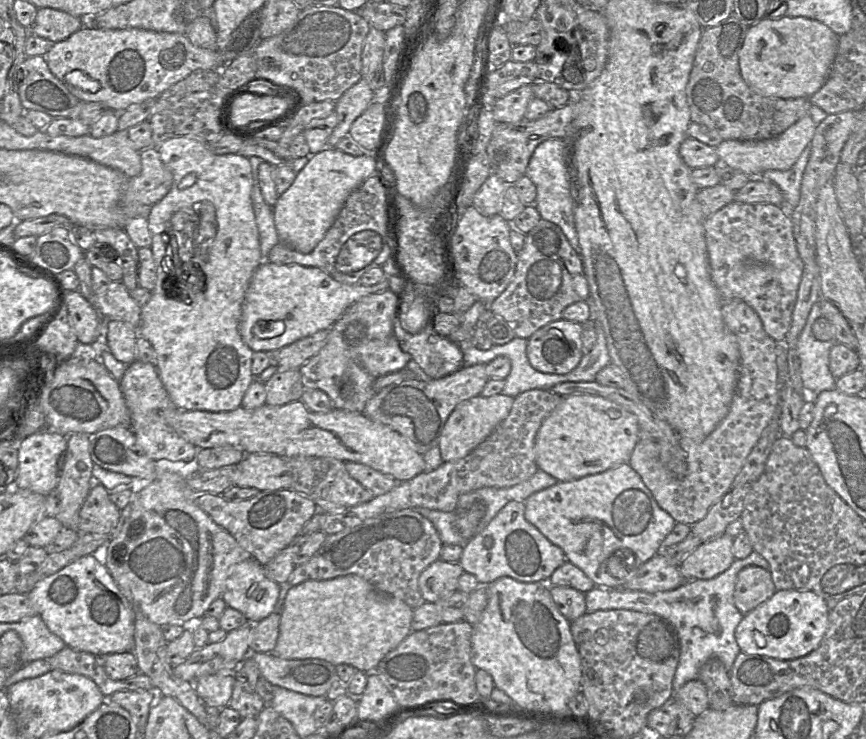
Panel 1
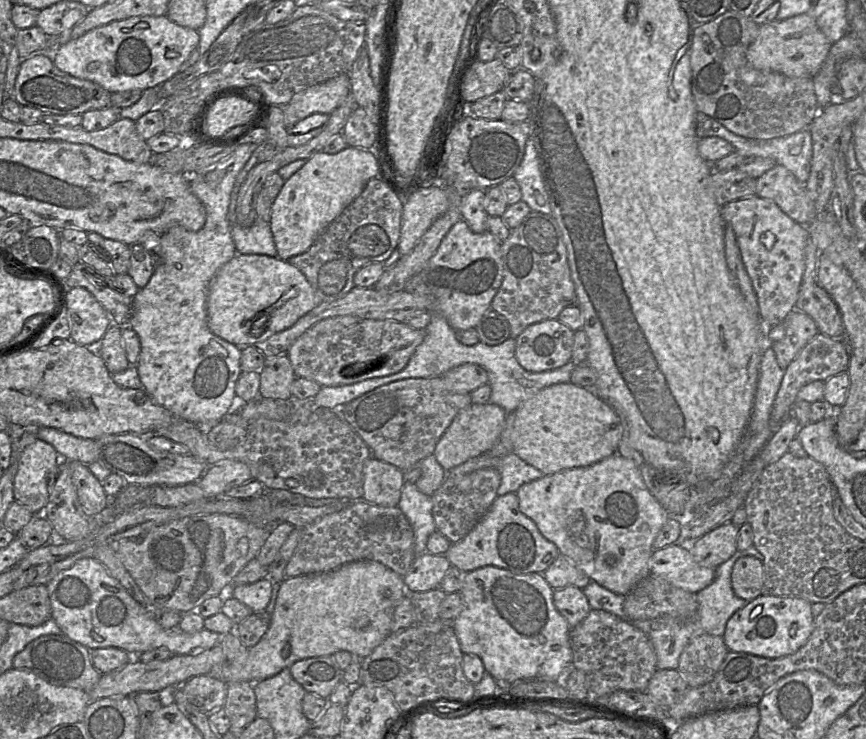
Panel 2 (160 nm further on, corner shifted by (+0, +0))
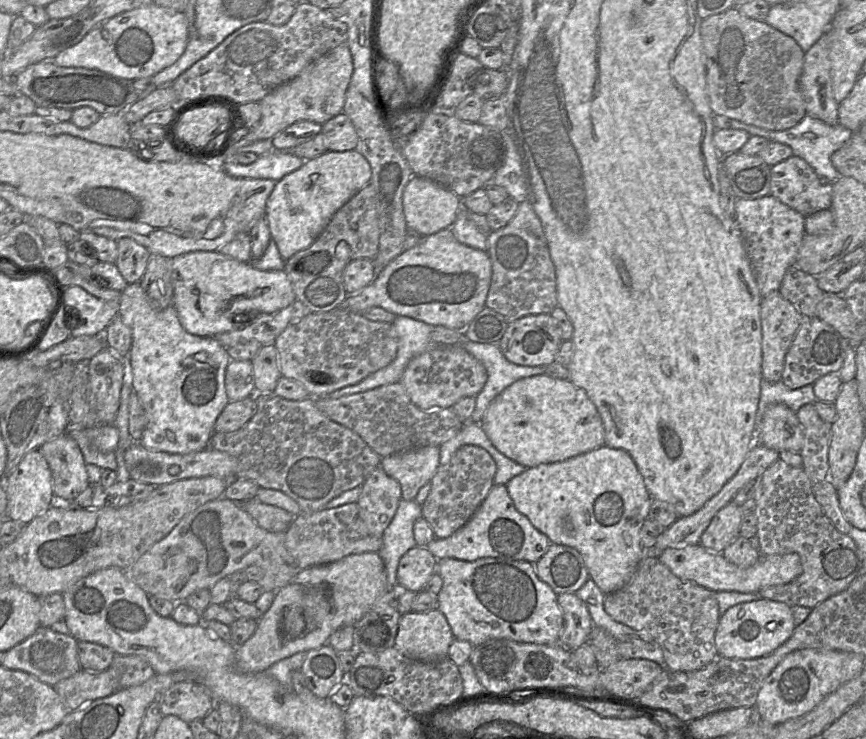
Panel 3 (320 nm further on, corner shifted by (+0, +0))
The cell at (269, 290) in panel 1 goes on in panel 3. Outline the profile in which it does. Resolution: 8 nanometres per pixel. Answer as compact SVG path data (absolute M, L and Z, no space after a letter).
M192 251L171 258L173 306L183 328L197 336L244 329L252 321L235 322L237 314L257 310L274 313L296 300L292 284L283 270L262 271L220 251Z

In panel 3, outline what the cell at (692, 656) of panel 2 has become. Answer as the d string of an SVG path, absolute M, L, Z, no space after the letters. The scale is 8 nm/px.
M644 557L627 585L606 594L604 610L613 620L649 633L660 645L667 669L697 671L719 656L715 645L720 620L716 593L678 578L658 558Z

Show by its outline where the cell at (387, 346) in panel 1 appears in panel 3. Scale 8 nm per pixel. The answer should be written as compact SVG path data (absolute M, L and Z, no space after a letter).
M346 310L311 312L291 323L275 340L281 376L300 382L313 398L325 397L343 387L359 383L389 365L397 356L398 334L389 322L372 321Z

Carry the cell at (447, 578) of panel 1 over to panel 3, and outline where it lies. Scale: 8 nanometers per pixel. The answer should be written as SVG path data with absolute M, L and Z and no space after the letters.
M424 546L408 550L400 559L397 569L397 584L418 593L436 572L438 560Z

